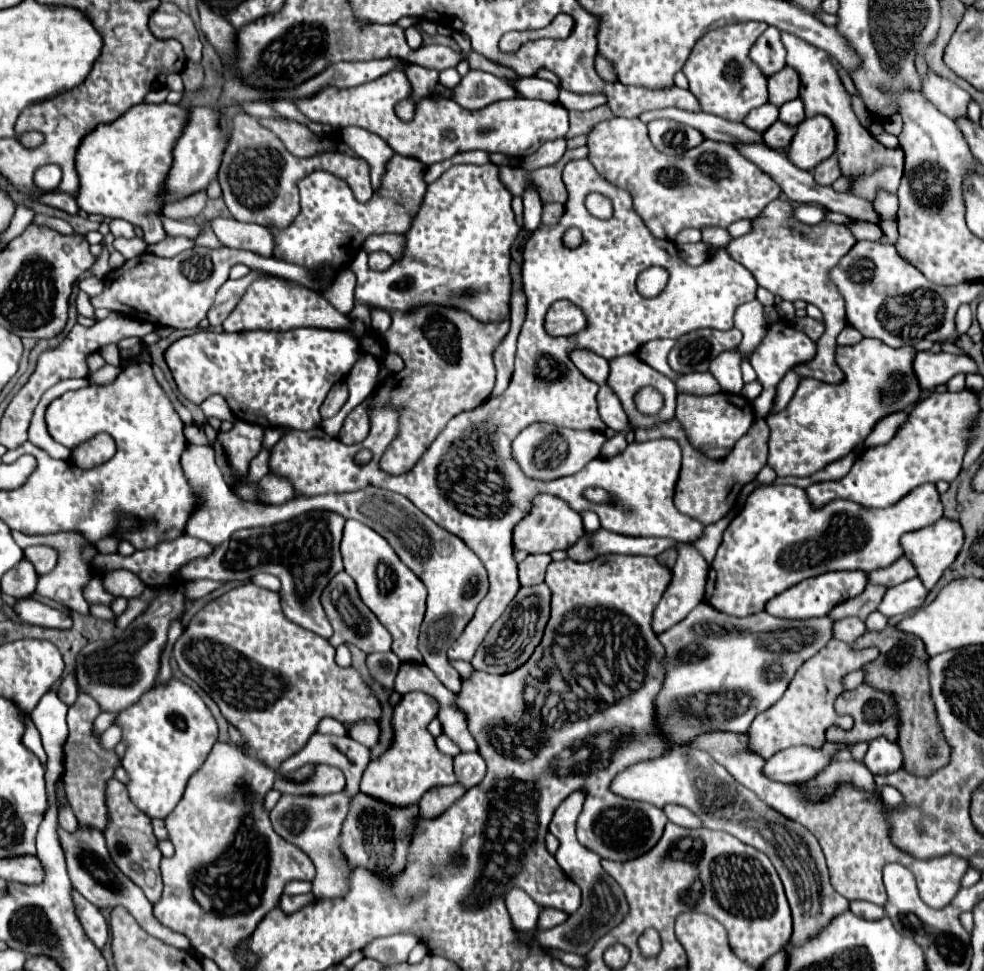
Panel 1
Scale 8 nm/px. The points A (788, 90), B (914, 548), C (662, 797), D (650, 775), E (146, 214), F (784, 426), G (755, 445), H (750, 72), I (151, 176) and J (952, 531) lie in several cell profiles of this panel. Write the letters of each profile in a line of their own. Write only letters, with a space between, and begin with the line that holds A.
A
B J
C D
E I
F
G
H

